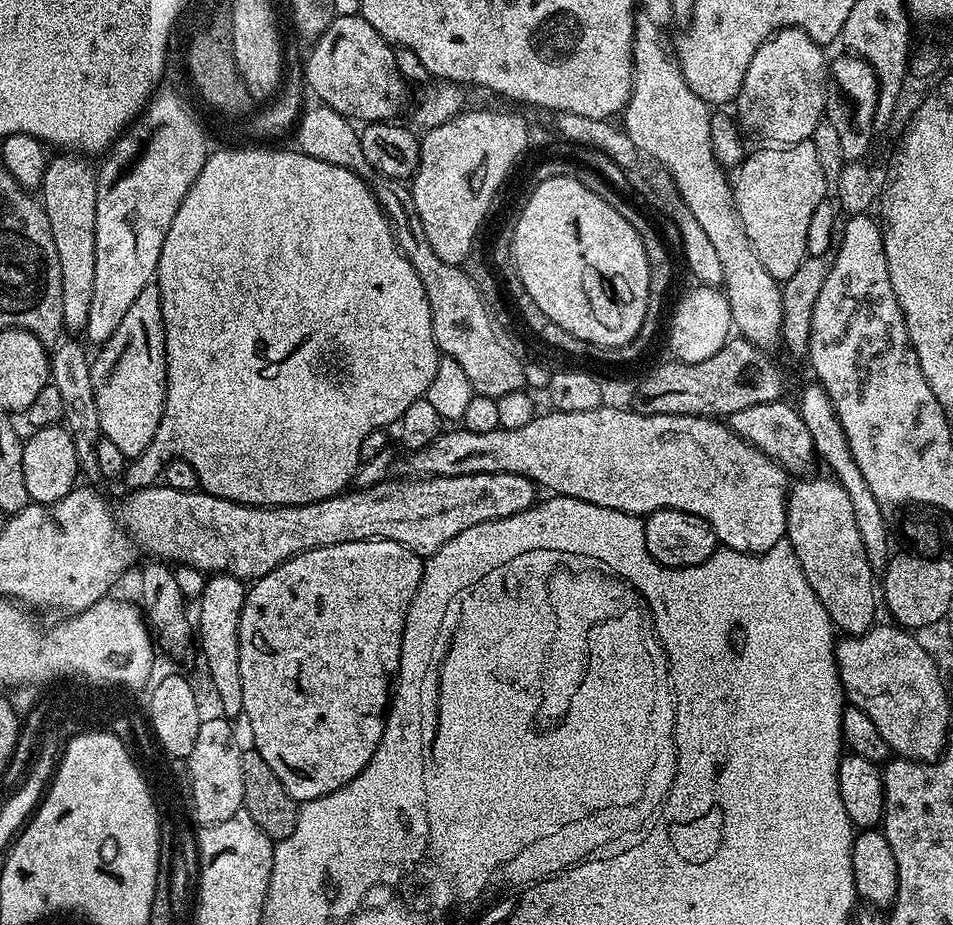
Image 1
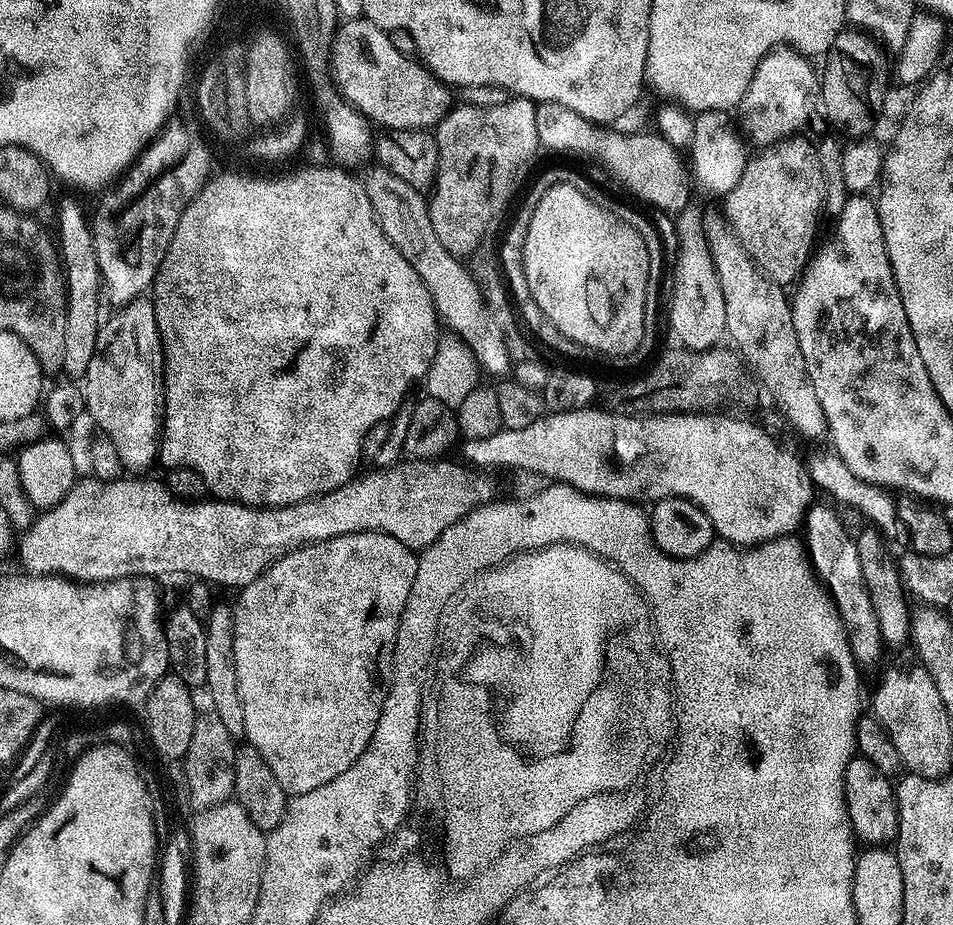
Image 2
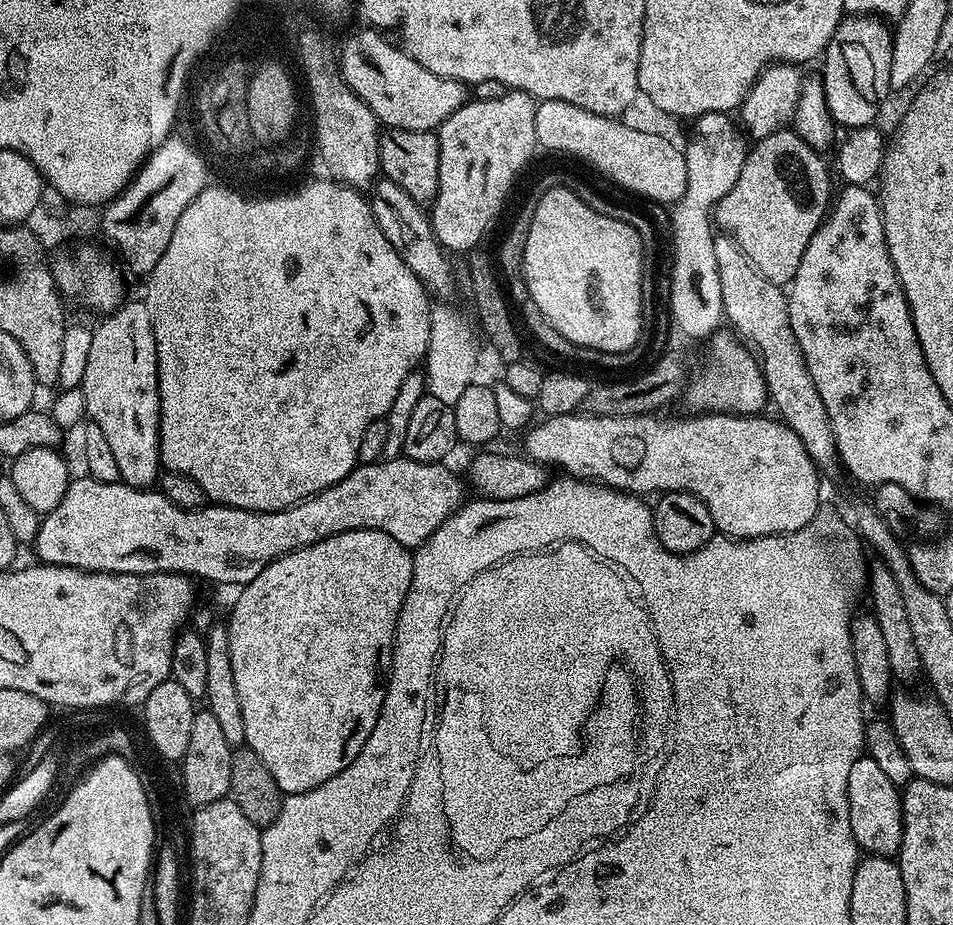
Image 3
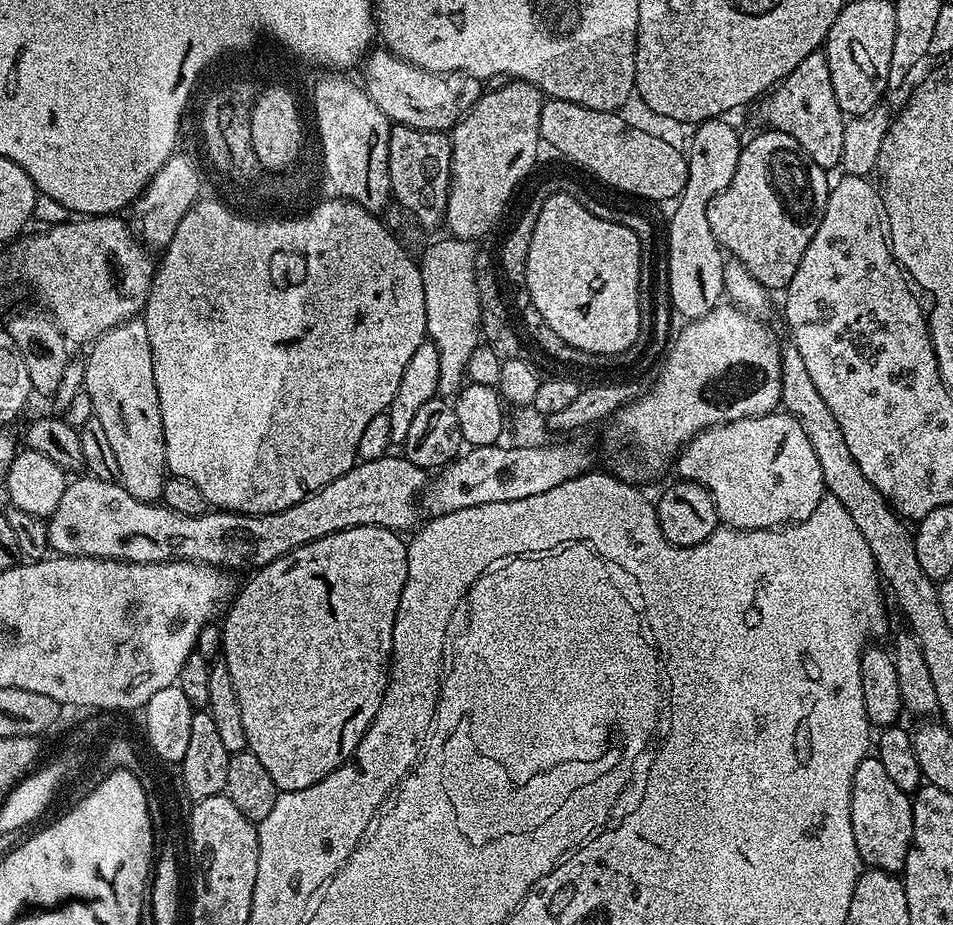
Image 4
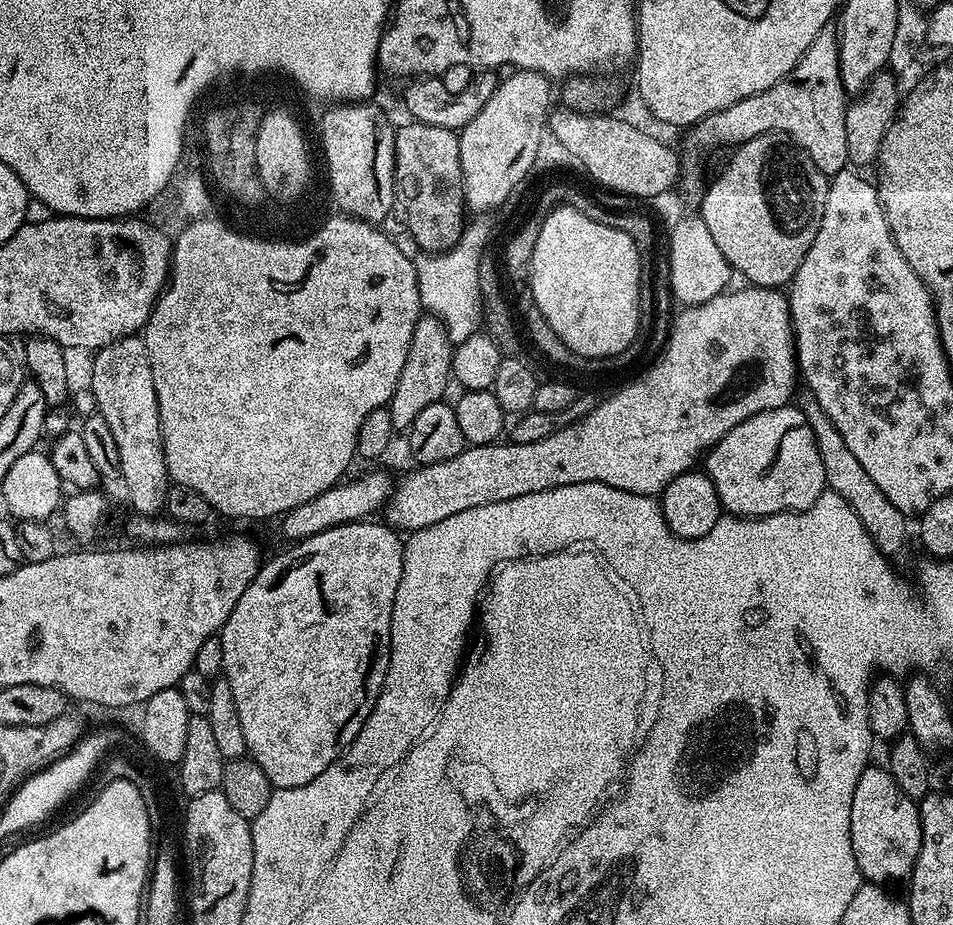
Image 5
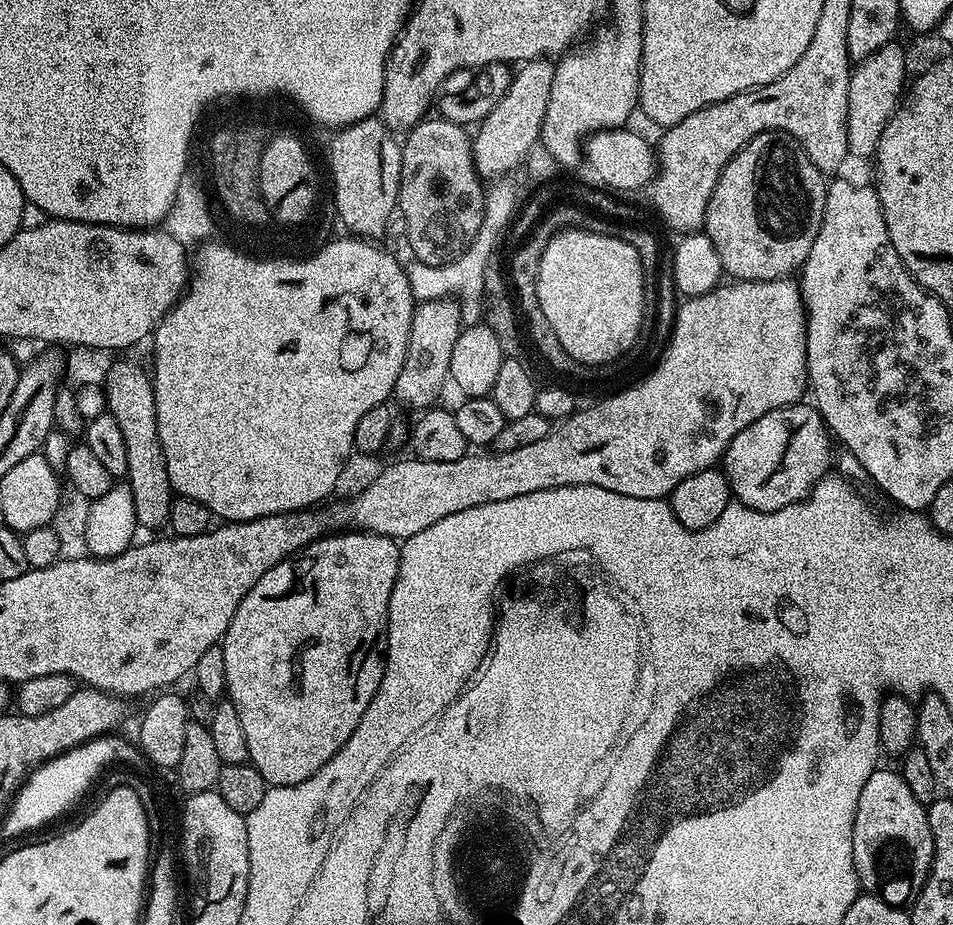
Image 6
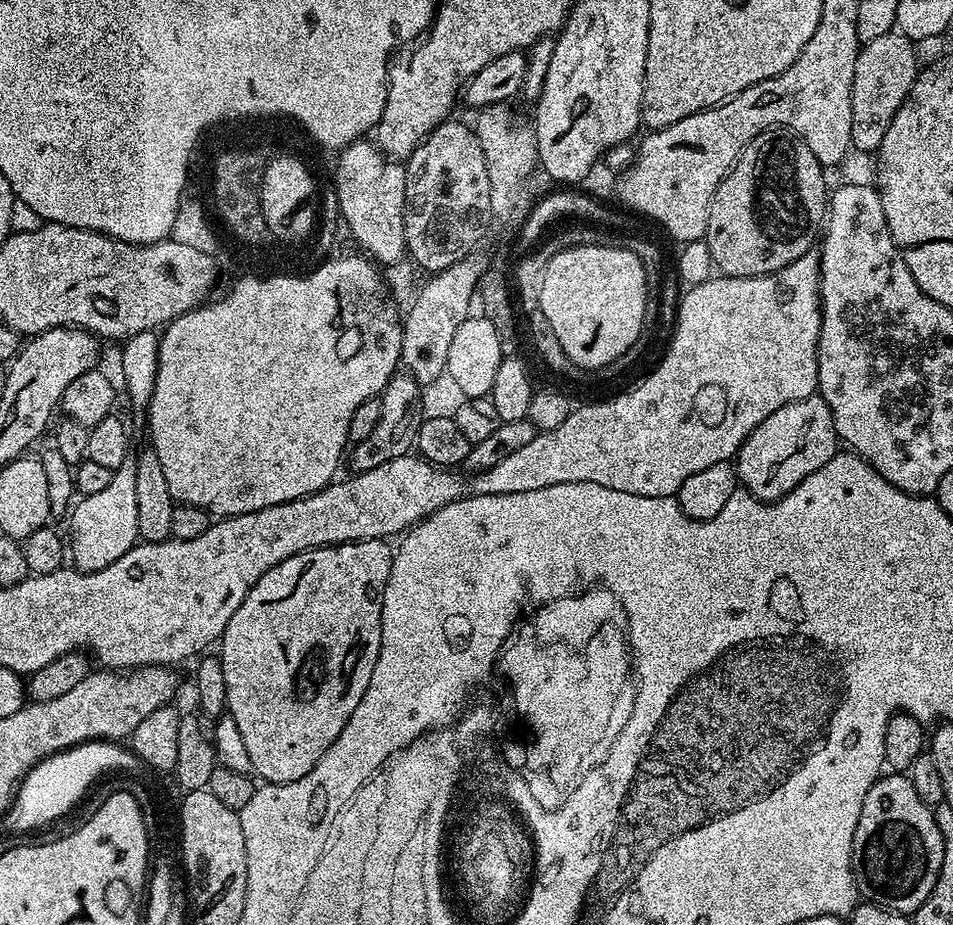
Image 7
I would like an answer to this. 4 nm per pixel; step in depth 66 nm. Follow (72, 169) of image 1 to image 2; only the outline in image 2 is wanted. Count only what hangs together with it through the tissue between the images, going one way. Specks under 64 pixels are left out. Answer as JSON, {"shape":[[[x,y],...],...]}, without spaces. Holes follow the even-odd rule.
{"shape":[[[72,196],[66,197],[56,208],[56,232],[60,262],[64,273],[64,286],[68,297],[66,302],[66,358],[62,372],[63,375],[68,375],[65,376],[68,378],[82,378],[90,366],[90,358],[94,358],[94,350],[100,333],[102,283],[89,213],[84,213],[83,206]]]}

